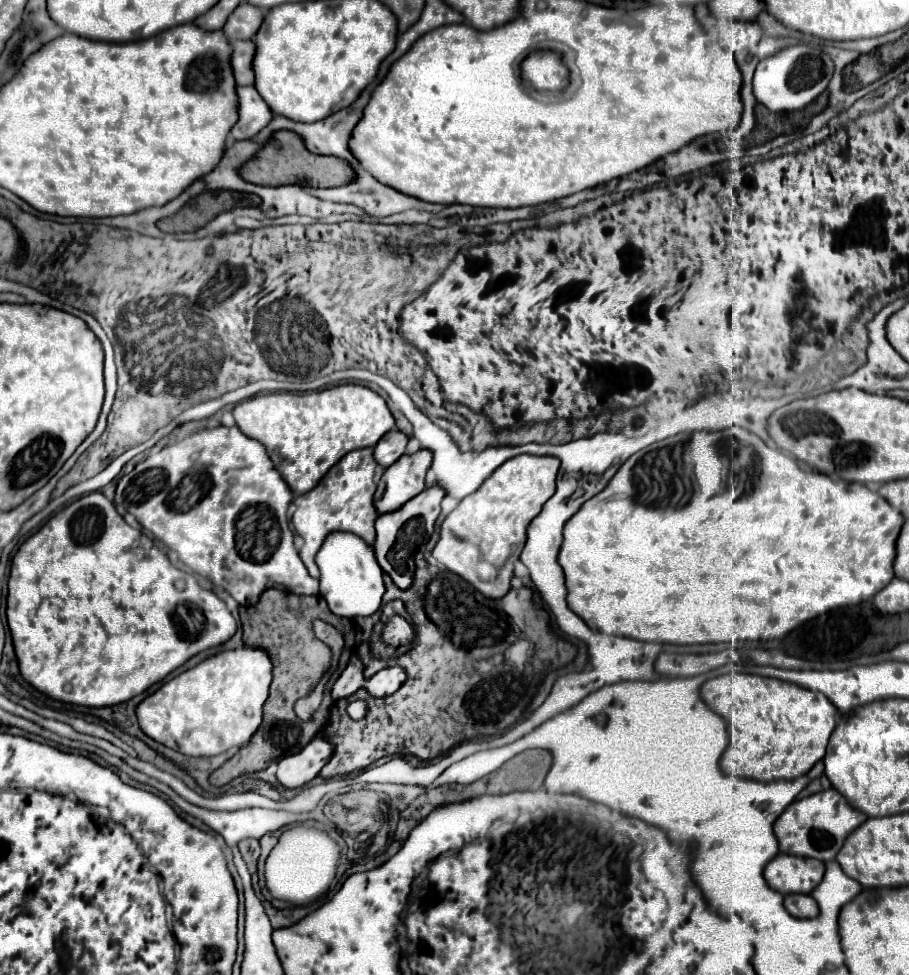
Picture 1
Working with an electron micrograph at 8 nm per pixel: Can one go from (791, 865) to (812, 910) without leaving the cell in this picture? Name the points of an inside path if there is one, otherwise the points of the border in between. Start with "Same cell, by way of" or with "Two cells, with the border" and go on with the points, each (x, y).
Two cells, with the border (783, 895), (793, 893), (811, 894)

